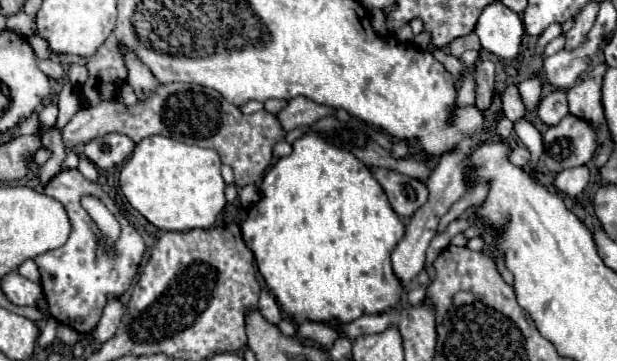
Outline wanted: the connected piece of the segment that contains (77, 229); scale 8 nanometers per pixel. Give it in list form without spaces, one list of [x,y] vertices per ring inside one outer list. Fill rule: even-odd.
[[[78,169],[60,171],[56,177],[50,179],[44,193],[58,199],[64,205],[68,217],[72,219],[72,233],[70,233],[70,239],[66,241],[66,245],[60,249],[42,253],[34,259],[38,265],[40,277],[42,277],[40,285],[44,291],[44,299],[48,303],[50,315],[58,323],[68,325],[68,327],[76,329],[78,333],[90,333],[96,327],[96,323],[100,321],[102,305],[106,305],[106,299],[110,295],[116,295],[116,297],[124,295],[130,289],[130,285],[134,283],[134,277],[142,263],[146,245],[144,245],[144,239],[138,235],[138,231],[124,219],[124,215],[120,213],[116,203],[102,189],[102,185],[98,181],[92,183],[92,181],[84,179]],[[82,195],[100,197],[106,203],[106,207],[116,215],[116,219],[122,227],[122,233],[120,233],[120,239],[114,243],[112,251],[107,252],[102,249],[102,237],[96,229],[96,223],[86,213],[86,209],[80,205]]]

